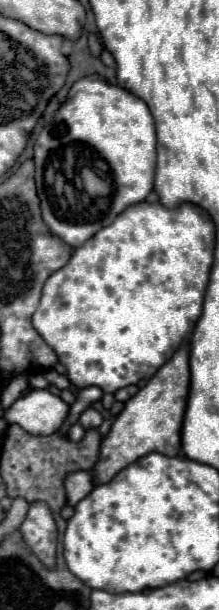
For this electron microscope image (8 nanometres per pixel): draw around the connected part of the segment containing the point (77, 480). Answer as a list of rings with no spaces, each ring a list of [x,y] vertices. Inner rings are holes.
[[[77,471],[77,473],[69,475],[65,479],[65,487],[67,487],[67,503],[77,505],[95,487],[93,471]]]

